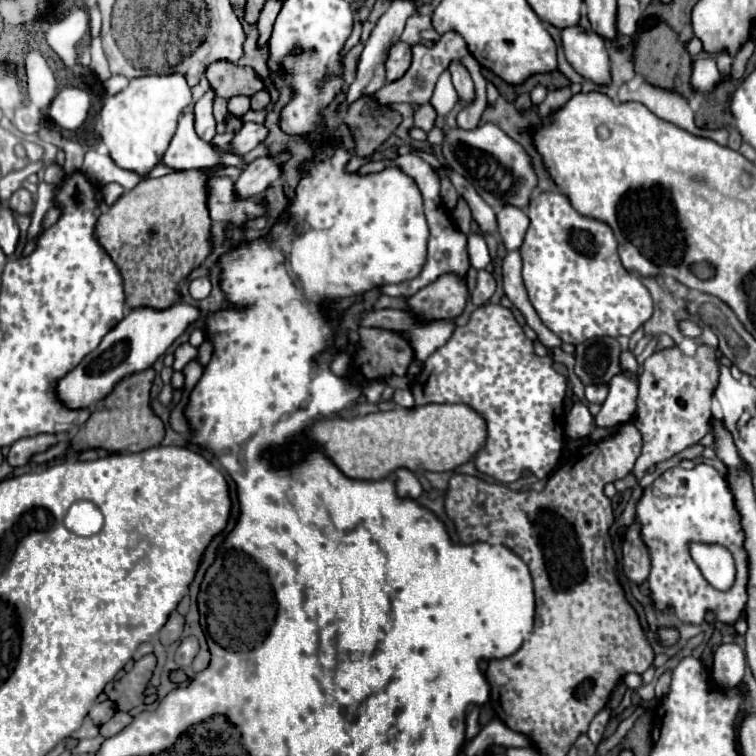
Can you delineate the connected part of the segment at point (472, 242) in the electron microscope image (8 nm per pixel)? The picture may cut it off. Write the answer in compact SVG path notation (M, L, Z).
M469 233L467 253L469 253L469 261L475 269L485 269L485 265L491 261L491 255L489 255L489 249L487 249L487 243L485 243L483 235Z

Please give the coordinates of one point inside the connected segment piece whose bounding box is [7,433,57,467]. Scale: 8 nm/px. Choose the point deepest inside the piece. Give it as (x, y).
(21, 451)

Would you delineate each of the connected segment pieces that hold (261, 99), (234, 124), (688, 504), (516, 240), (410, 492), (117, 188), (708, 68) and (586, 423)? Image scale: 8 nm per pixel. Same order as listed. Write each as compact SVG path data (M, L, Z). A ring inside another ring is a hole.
M259 91L251 97L251 109L253 111L263 111L269 103L271 103L271 97L269 97L267 91Z
M227 115L227 119L221 123L221 133L233 133L233 131L239 131L243 127L243 119L237 117L237 115Z
M697 463L691 471L673 467L659 475L649 487L643 489L635 505L635 521L641 525L641 541L651 555L651 573L647 579L649 597L657 611L673 607L679 621L701 625L707 611L725 625L735 625L747 603L749 583L749 555L745 551L745 533L741 527L741 513L735 507L735 497L729 481L711 465ZM689 545L723 545L731 551L737 567L737 579L729 591L717 591L703 579L697 563L691 559Z
M505 205L497 213L497 227L503 239L503 245L507 251L519 249L523 243L523 235L529 227L529 219L521 207L515 205Z
M397 469L397 471L393 473L393 481L395 481L397 495L403 497L403 499L417 499L423 492L419 479L417 479L415 473L409 471L409 469Z
M111 183L102 189L102 199L108 206L111 206L123 193L124 188L121 185Z
M713 57L695 61L691 83L697 89L697 93L711 91L719 83L719 79L721 79L721 75L719 75L719 69L717 69L717 63L715 63Z
M575 403L567 415L567 435L571 439L587 437L593 431L593 417L585 403Z

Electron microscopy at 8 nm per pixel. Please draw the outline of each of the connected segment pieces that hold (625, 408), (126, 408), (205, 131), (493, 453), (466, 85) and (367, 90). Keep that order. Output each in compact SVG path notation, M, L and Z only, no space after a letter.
M623 351L619 357L621 373L609 381L609 395L595 417L595 427L609 429L625 423L633 417L638 393L637 361L631 351Z
M145 369L121 379L105 399L95 403L89 421L71 439L71 447L73 449L103 447L107 451L129 451L129 453L157 447L165 435L165 427L149 405L153 379L155 379L153 369Z
M209 89L197 103L195 103L195 131L203 141L211 141L217 131L215 131L215 117L213 117L213 99L215 91Z
M483 305L473 311L465 327L455 327L451 339L423 363L421 373L411 385L411 393L417 405L463 403L485 419L487 439L483 449L473 455L479 473L495 477L501 483L517 481L523 471L531 471L537 479L545 479L557 467L561 455L563 427L559 421L563 415L561 407L567 391L567 379L551 365L551 357L533 355L533 343L525 337L519 323L515 323L515 317L509 309L501 305Z
M451 61L447 69L451 73L451 79L453 79L453 85L455 85L455 91L459 93L459 97L465 101L473 101L475 89L473 89L473 81L471 81L471 75L465 69L465 65L461 61Z
M393 1L391 7L385 11L385 15L379 17L379 21L375 23L375 27L371 29L369 39L365 41L365 47L363 47L363 53L361 53L361 59L359 59L359 65L357 65L357 75L355 75L355 81L347 89L345 103L341 103L337 109L343 109L345 105L355 103L359 97L373 95L379 87L385 85L385 59L387 59L387 51L389 51L389 47L393 43L399 41L399 35L401 35L403 27L405 27L405 21L407 21L407 17L413 11L415 11L415 5L411 1Z

